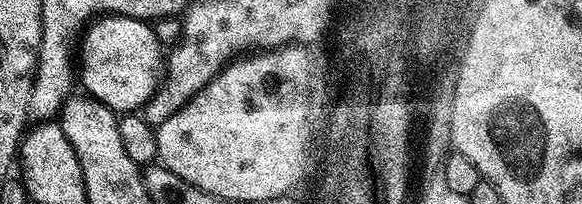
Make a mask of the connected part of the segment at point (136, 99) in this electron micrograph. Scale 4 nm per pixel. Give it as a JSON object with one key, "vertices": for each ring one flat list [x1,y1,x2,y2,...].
{"vertices":[[104,16,96,19,82,33,81,47,77,52,77,76,83,79,82,91,101,101,116,114,135,114,159,89,165,71,165,48,155,37,155,29,148,21,124,16]]}

